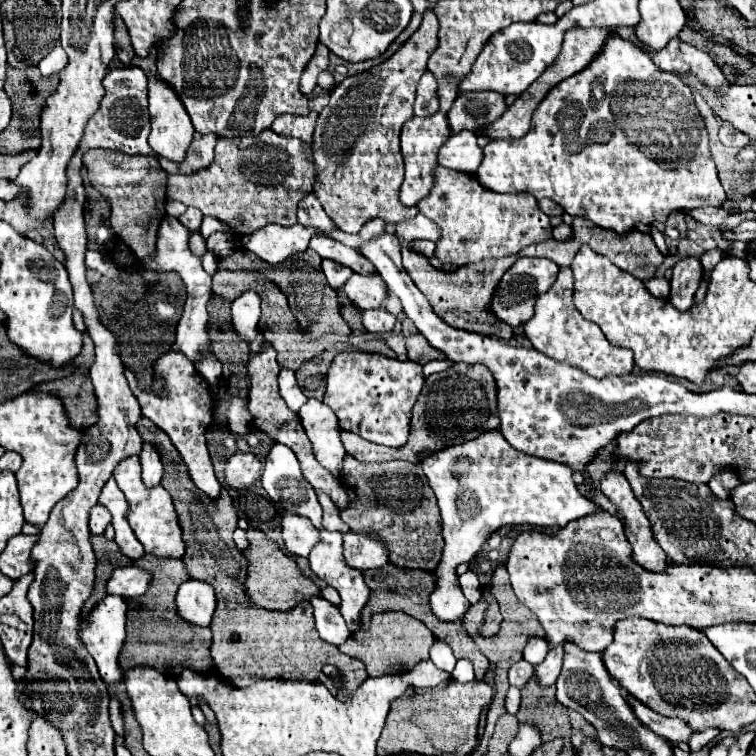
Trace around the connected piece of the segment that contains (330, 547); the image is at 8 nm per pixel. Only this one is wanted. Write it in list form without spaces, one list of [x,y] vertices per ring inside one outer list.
[[[321,530],[321,542],[314,546],[311,553],[309,554],[309,564],[311,564],[311,570],[321,578],[325,580],[329,586],[333,586],[339,596],[341,596],[341,614],[343,618],[347,620],[347,626],[351,632],[359,630],[359,612],[361,608],[365,606],[365,602],[369,600],[369,588],[367,584],[363,582],[363,574],[361,570],[355,570],[355,568],[349,568],[347,562],[345,562],[343,556],[343,539],[339,532],[325,532]]]

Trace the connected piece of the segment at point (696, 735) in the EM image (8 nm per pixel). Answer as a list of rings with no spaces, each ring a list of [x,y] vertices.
[[[705,730],[705,732],[693,732],[693,738],[689,738],[691,750],[701,750],[707,742],[719,736],[719,730]]]

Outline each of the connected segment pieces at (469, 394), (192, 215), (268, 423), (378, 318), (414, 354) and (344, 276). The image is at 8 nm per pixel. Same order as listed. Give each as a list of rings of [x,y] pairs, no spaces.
[[[453,364],[449,370],[431,374],[425,380],[425,386],[413,406],[411,416],[411,432],[409,440],[401,448],[377,446],[373,442],[365,442],[361,436],[341,430],[341,442],[353,458],[361,462],[385,462],[385,460],[407,460],[421,464],[429,454],[449,448],[455,444],[463,444],[467,440],[477,438],[485,430],[493,430],[499,426],[497,416],[497,386],[491,372],[483,364]]]
[[[188,208],[186,212],[179,217],[180,222],[190,231],[199,230],[202,218],[202,212],[197,208]]]
[[[265,342],[265,346],[261,348],[261,354],[251,354],[249,362],[247,362],[247,374],[249,374],[249,380],[251,380],[251,388],[249,388],[249,414],[253,414],[253,426],[261,432],[265,432],[271,440],[279,442],[279,444],[285,444],[289,448],[293,448],[293,452],[297,454],[299,462],[301,462],[301,470],[303,470],[303,476],[309,480],[309,484],[319,490],[319,492],[325,492],[331,496],[331,500],[339,506],[339,508],[345,508],[347,506],[347,494],[345,490],[341,488],[341,482],[337,478],[333,478],[333,474],[329,474],[329,470],[325,470],[315,454],[313,454],[313,444],[309,442],[301,422],[299,422],[299,414],[293,414],[293,410],[289,410],[289,406],[285,406],[285,402],[281,400],[279,396],[279,388],[277,388],[277,376],[279,376],[279,364],[275,360],[275,350],[271,344]]]
[[[377,308],[377,310],[365,310],[363,312],[363,326],[367,332],[371,334],[385,334],[389,330],[393,330],[397,318],[393,314],[389,314],[385,308]]]
[[[415,334],[415,336],[407,338],[407,356],[409,356],[409,360],[415,360],[419,364],[425,364],[429,360],[441,360],[441,358],[445,358],[445,354],[441,354],[439,350],[435,350],[423,338],[423,334]]]
[[[323,260],[321,270],[323,270],[323,274],[327,276],[329,286],[335,288],[335,290],[339,290],[339,288],[349,280],[349,276],[353,274],[347,266],[341,266],[341,264],[333,262],[333,260]]]

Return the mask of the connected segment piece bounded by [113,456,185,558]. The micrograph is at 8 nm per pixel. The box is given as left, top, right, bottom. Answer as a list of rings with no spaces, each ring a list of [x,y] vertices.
[[[137,456],[125,458],[115,468],[113,476],[131,506],[129,524],[131,524],[137,540],[143,544],[145,552],[159,556],[159,558],[181,558],[185,554],[185,544],[181,540],[181,528],[177,524],[177,514],[173,510],[173,502],[171,502],[169,492],[163,486],[145,488],[145,484],[141,482],[141,466],[139,466]]]

